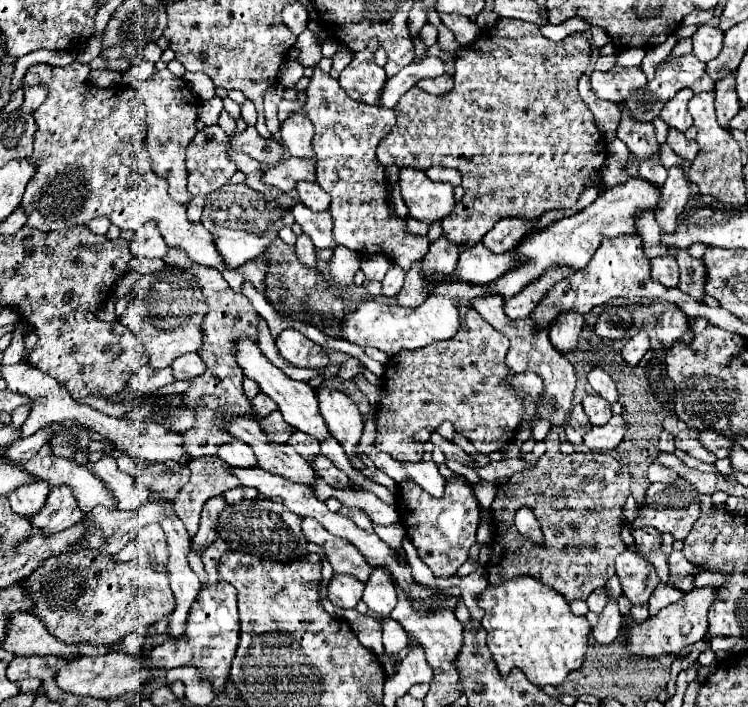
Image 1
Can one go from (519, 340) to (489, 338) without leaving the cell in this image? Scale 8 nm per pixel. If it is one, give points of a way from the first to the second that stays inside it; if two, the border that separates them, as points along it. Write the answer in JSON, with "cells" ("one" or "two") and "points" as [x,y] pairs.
{"cells":"two","points":[[474,309],[490,326],[496,328],[498,332],[501,332],[508,338],[510,347],[505,357],[506,366],[516,374],[533,372],[538,375]]}

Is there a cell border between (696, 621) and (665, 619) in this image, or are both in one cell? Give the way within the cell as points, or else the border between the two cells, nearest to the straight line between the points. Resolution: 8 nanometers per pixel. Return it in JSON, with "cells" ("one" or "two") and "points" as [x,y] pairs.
{"cells":"one","points":[[693,618]]}

